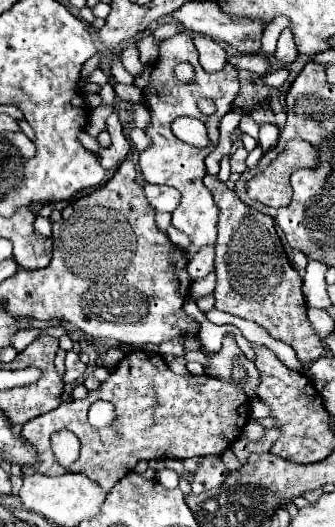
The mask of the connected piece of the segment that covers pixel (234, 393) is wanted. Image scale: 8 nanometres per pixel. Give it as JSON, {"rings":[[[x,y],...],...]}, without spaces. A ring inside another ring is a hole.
{"rings":[[[134,350],[122,358],[116,372],[112,372],[98,392],[90,392],[84,400],[62,402],[58,408],[40,414],[22,426],[20,436],[36,448],[40,460],[36,466],[24,466],[22,472],[24,476],[34,472],[48,476],[80,472],[108,492],[120,478],[132,472],[138,460],[184,460],[192,456],[222,454],[234,444],[246,422],[248,398],[234,384],[212,376],[178,376],[168,370],[168,364],[160,354]],[[60,428],[74,432],[80,440],[80,456],[68,468],[60,466],[50,450],[50,434]],[[114,428],[120,430],[120,436],[114,436]]]}

